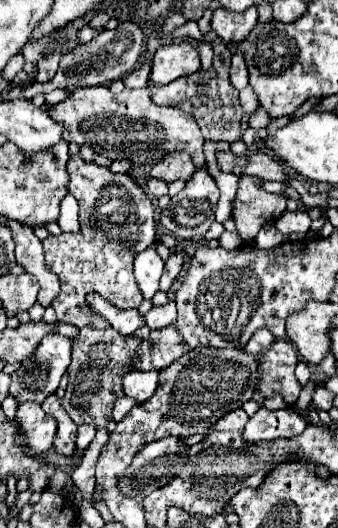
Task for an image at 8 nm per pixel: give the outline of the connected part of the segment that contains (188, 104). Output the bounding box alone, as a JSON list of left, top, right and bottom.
[152,42,242,142]

